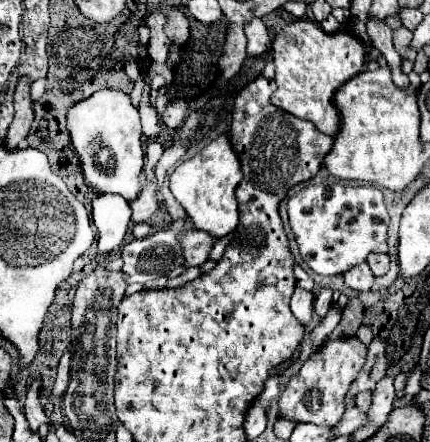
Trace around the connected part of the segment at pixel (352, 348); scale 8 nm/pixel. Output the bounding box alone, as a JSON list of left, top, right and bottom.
[279,340,367,426]

